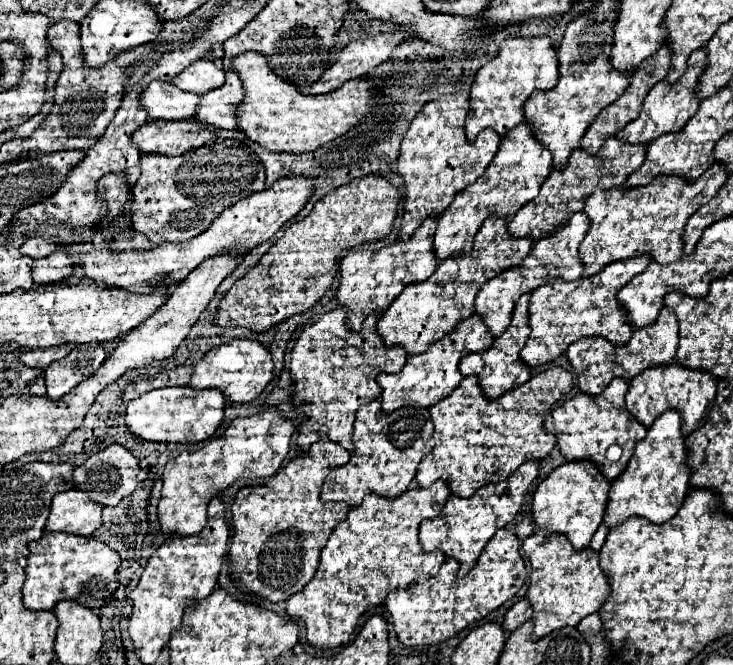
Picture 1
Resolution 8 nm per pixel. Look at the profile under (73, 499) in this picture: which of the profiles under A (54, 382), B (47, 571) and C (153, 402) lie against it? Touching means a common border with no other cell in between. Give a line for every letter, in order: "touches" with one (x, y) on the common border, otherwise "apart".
A: apart
B: touches (68, 533)
C: apart

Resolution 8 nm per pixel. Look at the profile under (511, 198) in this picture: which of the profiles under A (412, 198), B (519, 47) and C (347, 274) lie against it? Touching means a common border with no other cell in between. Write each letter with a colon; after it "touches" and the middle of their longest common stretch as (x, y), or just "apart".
A: touches (475, 181)
B: touches (511, 129)
C: touches (433, 242)

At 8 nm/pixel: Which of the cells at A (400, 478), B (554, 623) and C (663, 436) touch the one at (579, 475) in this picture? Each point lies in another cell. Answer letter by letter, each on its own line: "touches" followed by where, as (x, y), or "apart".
A: apart
B: touches (565, 536)
C: touches (606, 502)

